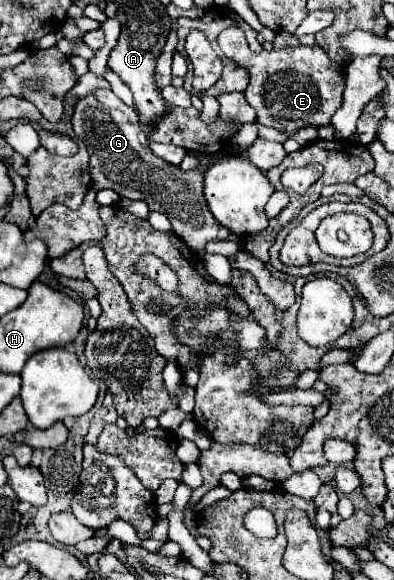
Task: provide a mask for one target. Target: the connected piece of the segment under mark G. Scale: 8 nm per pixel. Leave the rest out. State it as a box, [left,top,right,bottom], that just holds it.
[72,89,232,255]

